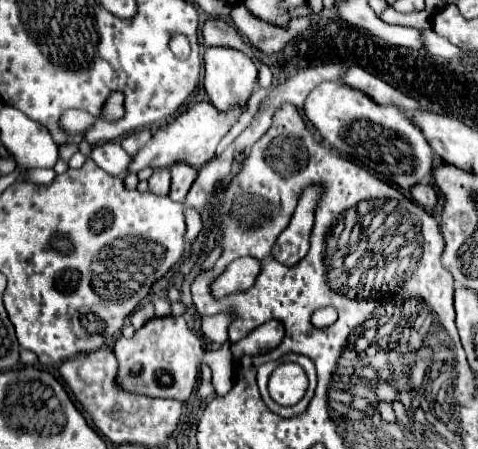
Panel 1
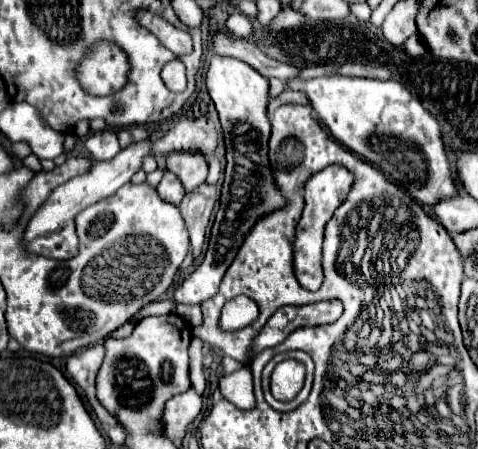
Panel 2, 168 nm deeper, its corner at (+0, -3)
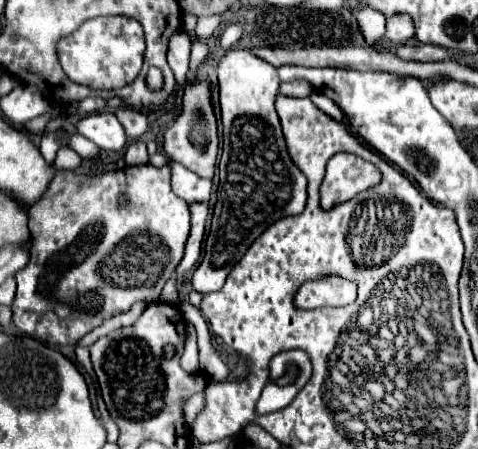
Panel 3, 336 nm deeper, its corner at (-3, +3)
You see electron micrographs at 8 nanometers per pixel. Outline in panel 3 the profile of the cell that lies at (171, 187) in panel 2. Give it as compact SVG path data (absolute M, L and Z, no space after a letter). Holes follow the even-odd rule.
M171 162L169 166L171 166L171 188L179 198L187 200L189 204L209 200L212 188L211 180L199 178L197 174L187 170L179 162Z

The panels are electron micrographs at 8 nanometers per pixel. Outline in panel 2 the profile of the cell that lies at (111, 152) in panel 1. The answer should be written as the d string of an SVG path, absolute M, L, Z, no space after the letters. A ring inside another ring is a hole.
M106 128L102 132L90 134L86 138L86 150L94 156L94 160L112 160L120 152L116 132Z

